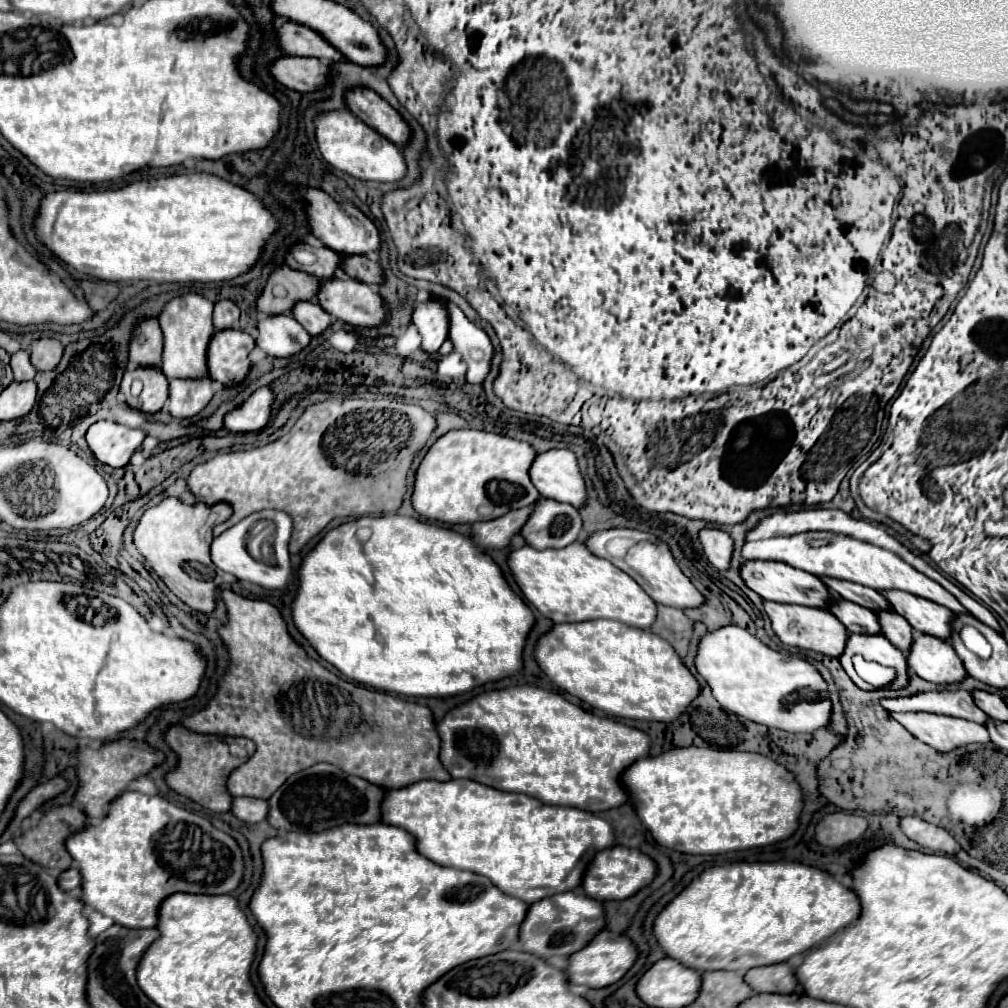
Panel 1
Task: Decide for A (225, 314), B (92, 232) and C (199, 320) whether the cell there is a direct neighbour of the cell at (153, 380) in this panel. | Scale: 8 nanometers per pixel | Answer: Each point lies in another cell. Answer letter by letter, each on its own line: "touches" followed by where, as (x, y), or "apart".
A: apart
B: apart
C: touches (164, 375)

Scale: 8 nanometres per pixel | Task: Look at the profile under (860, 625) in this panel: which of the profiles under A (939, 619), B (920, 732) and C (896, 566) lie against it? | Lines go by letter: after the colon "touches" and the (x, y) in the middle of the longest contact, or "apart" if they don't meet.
A: apart
B: apart
C: apart

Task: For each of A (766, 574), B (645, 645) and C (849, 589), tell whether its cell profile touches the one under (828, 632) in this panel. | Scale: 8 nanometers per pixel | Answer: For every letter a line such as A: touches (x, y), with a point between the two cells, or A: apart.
A: touches (796, 604)
B: apart
C: apart

